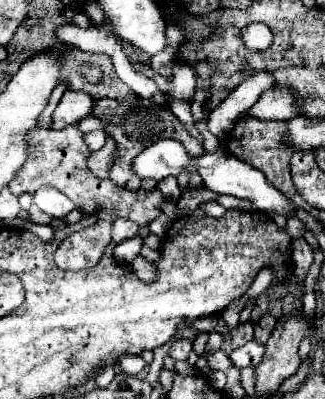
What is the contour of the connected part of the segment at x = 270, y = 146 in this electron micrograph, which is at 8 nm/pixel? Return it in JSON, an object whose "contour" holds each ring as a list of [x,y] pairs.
{"contour":[[[241,118],[237,122],[237,126],[233,128],[233,132],[229,134],[227,140],[227,150],[237,156],[239,160],[255,166],[257,170],[261,170],[265,174],[265,178],[275,186],[281,188],[281,192],[289,194],[289,198],[301,206],[303,198],[301,194],[295,190],[293,182],[291,182],[291,168],[289,168],[289,158],[295,152],[293,148],[285,148],[285,122],[261,122],[255,118]]]}

